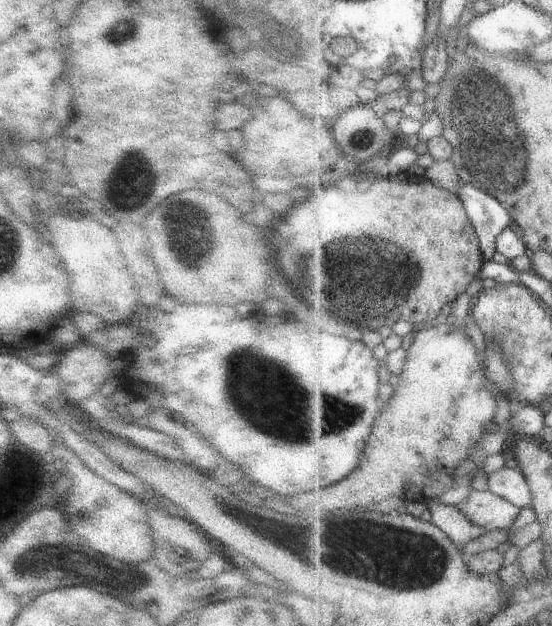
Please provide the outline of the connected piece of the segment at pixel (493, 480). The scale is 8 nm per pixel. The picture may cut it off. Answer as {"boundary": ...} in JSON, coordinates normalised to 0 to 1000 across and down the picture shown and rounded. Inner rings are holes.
{"boundary":[[[913,744],[906,751],[893,754],[884,762],[884,781],[908,794],[926,799],[940,810],[967,810],[967,791],[958,767],[951,759],[946,746],[926,749],[926,746]]]}

